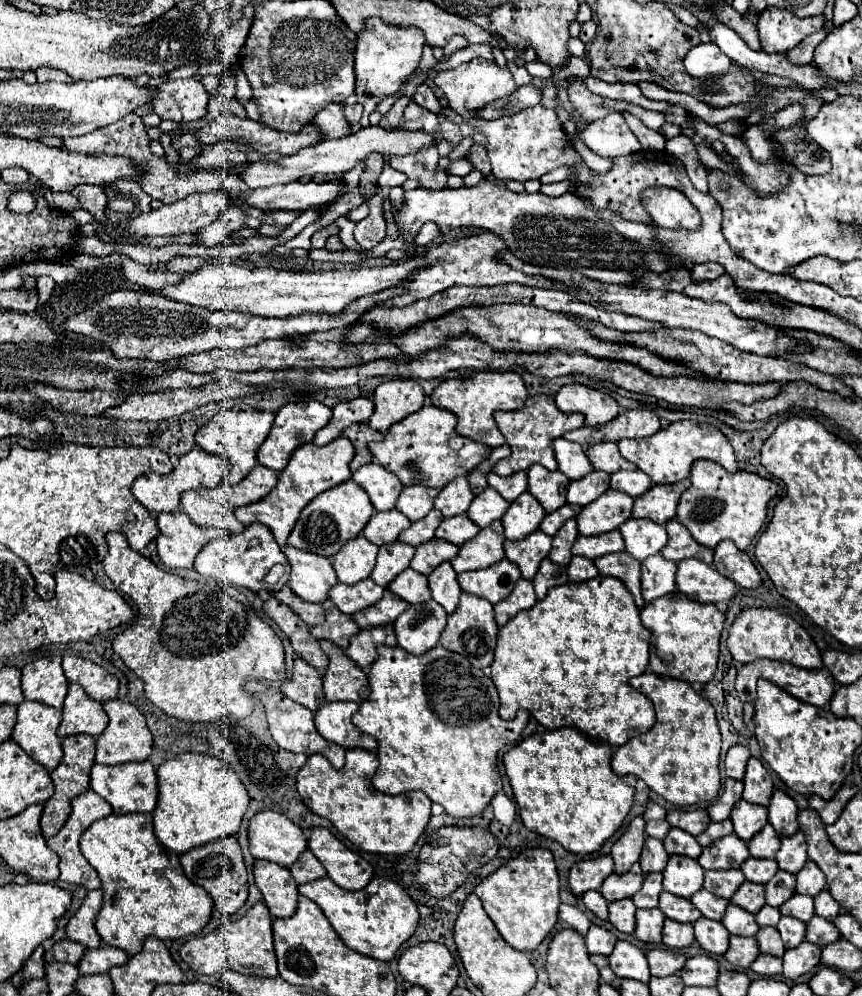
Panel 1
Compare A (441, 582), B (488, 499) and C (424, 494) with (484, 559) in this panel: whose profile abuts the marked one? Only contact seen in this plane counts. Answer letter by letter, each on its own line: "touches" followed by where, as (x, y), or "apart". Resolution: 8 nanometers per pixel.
A: touches (453, 567)
B: touches (490, 522)
C: apart

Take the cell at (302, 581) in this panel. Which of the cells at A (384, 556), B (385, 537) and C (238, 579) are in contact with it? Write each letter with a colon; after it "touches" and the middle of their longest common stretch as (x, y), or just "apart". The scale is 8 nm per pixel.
A: apart
B: apart
C: touches (288, 565)

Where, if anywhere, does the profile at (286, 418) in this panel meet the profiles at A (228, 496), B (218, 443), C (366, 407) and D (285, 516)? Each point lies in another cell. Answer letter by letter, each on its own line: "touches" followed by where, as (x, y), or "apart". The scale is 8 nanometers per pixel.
A: touches (268, 468)
B: touches (265, 438)
C: touches (324, 426)
D: touches (292, 452)

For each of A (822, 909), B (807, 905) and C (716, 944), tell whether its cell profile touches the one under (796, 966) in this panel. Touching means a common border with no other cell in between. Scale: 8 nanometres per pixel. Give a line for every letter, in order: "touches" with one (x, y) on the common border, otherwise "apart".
A: apart
B: apart
C: apart

